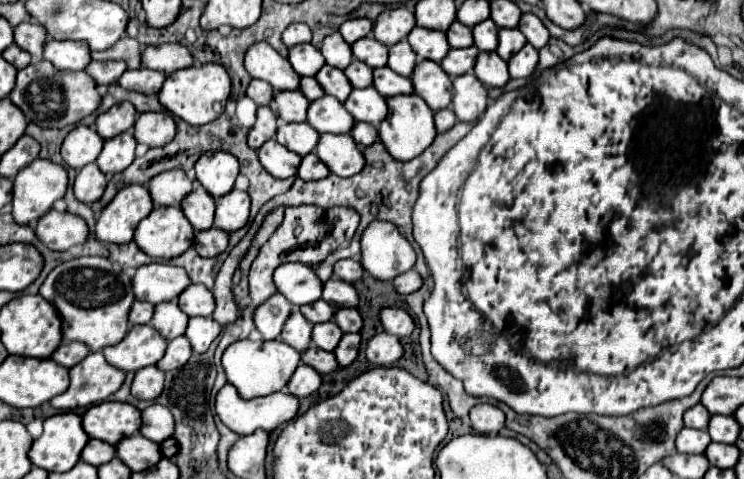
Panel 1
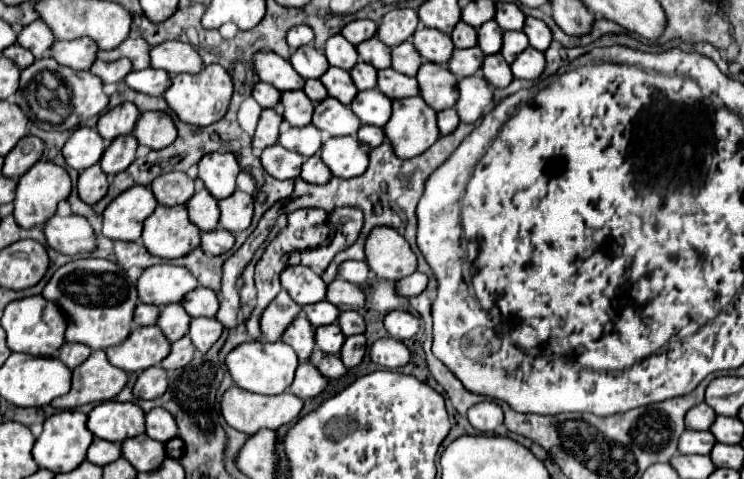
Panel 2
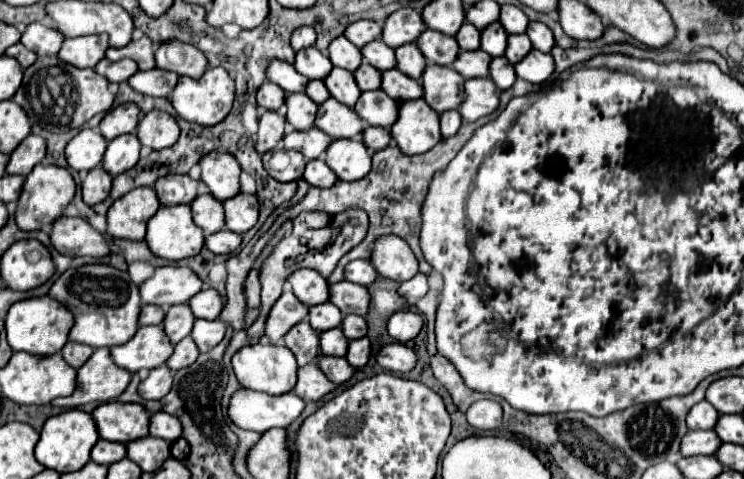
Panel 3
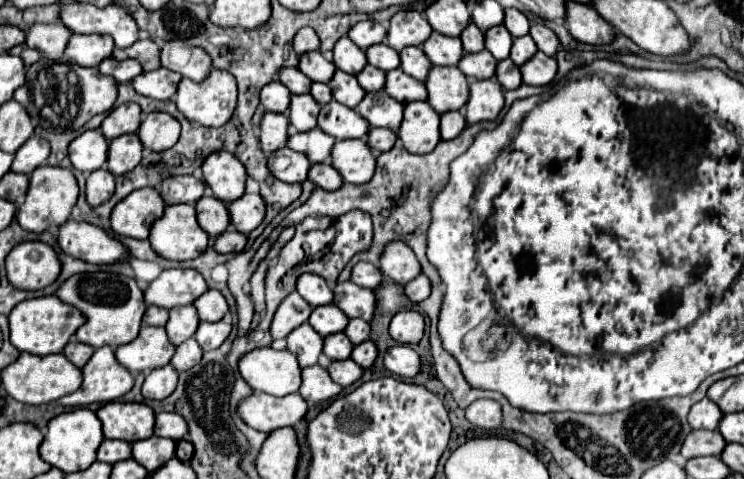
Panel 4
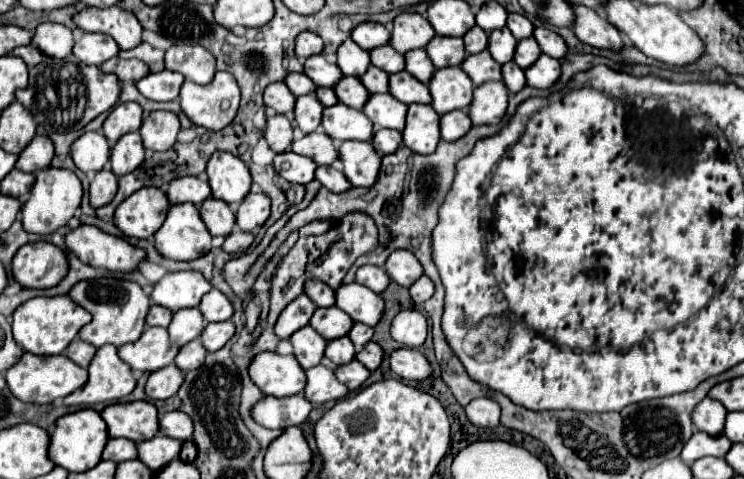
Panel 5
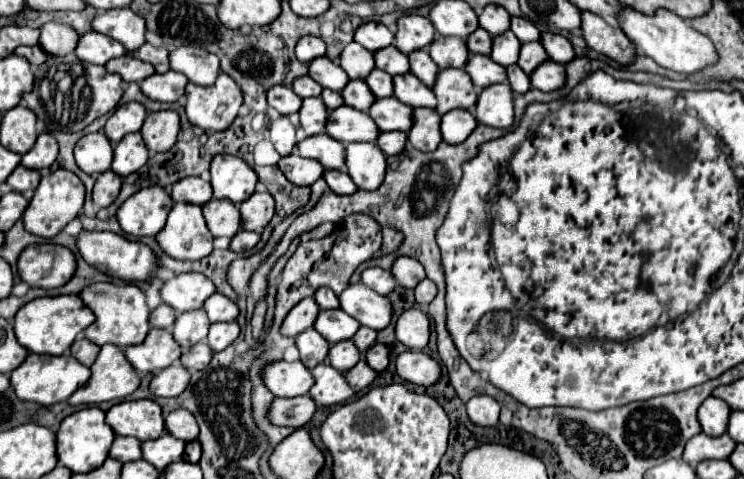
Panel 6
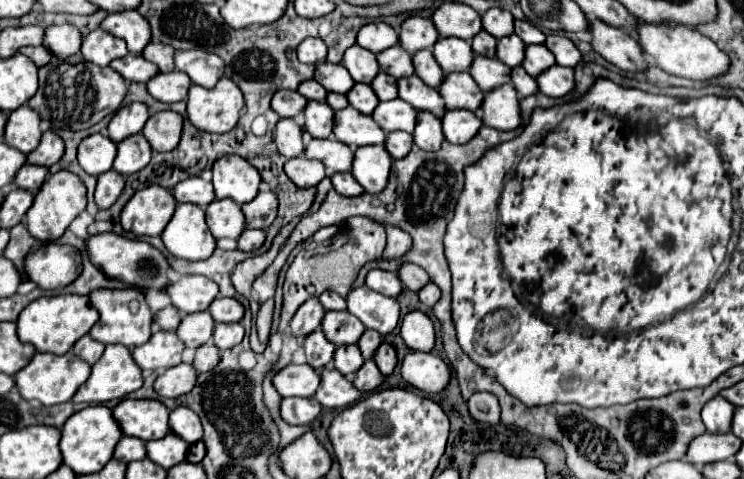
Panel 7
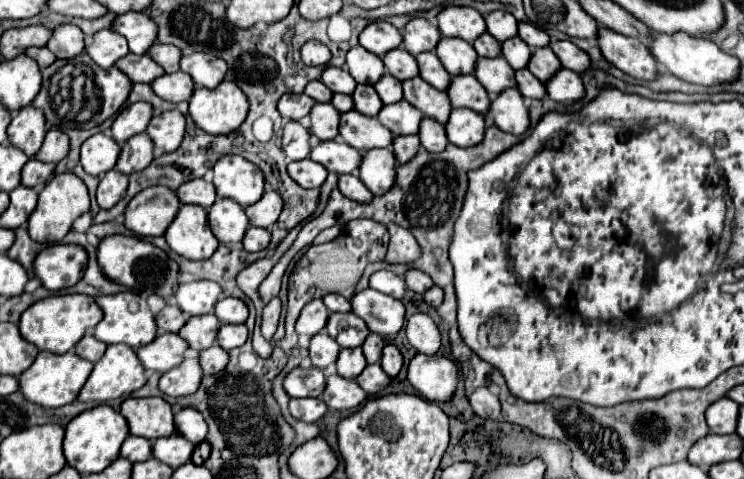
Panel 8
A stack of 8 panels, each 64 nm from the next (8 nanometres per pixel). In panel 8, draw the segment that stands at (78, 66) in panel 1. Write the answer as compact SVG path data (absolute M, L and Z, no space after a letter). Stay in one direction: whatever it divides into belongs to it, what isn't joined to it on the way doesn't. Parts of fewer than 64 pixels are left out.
M100 30L86 46L86 52L100 68L110 68L116 64L116 60L128 54L128 44L126 44L126 38L120 36L118 32Z

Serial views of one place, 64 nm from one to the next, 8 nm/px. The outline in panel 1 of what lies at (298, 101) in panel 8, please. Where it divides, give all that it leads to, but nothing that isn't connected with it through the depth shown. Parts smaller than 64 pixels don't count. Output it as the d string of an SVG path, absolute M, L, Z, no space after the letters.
M252 80L246 94L258 104L258 106L266 106L272 102L274 98L274 88L270 88L270 84L262 82L262 80Z

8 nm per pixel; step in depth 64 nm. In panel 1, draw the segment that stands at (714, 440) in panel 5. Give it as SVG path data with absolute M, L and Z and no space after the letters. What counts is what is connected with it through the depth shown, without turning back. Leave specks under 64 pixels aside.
M684 428L676 438L676 450L682 454L704 454L710 444L710 434L706 430Z

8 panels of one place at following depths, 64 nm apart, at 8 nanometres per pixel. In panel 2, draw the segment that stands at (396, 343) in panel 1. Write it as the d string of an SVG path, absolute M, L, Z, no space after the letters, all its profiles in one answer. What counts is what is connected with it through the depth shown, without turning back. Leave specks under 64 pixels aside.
M380 338L370 348L370 358L386 370L398 370L410 362L410 350L394 338Z

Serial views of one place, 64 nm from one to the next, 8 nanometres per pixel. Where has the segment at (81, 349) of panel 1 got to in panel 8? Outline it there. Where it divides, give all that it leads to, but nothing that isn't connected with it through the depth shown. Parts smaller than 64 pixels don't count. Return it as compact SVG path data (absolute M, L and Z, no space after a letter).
M88 332L88 334L84 334L84 338L76 344L74 350L76 350L76 354L78 354L80 358L90 360L90 362L98 362L98 360L102 358L102 354L106 352L106 348L108 348L108 344L96 340L94 334Z

